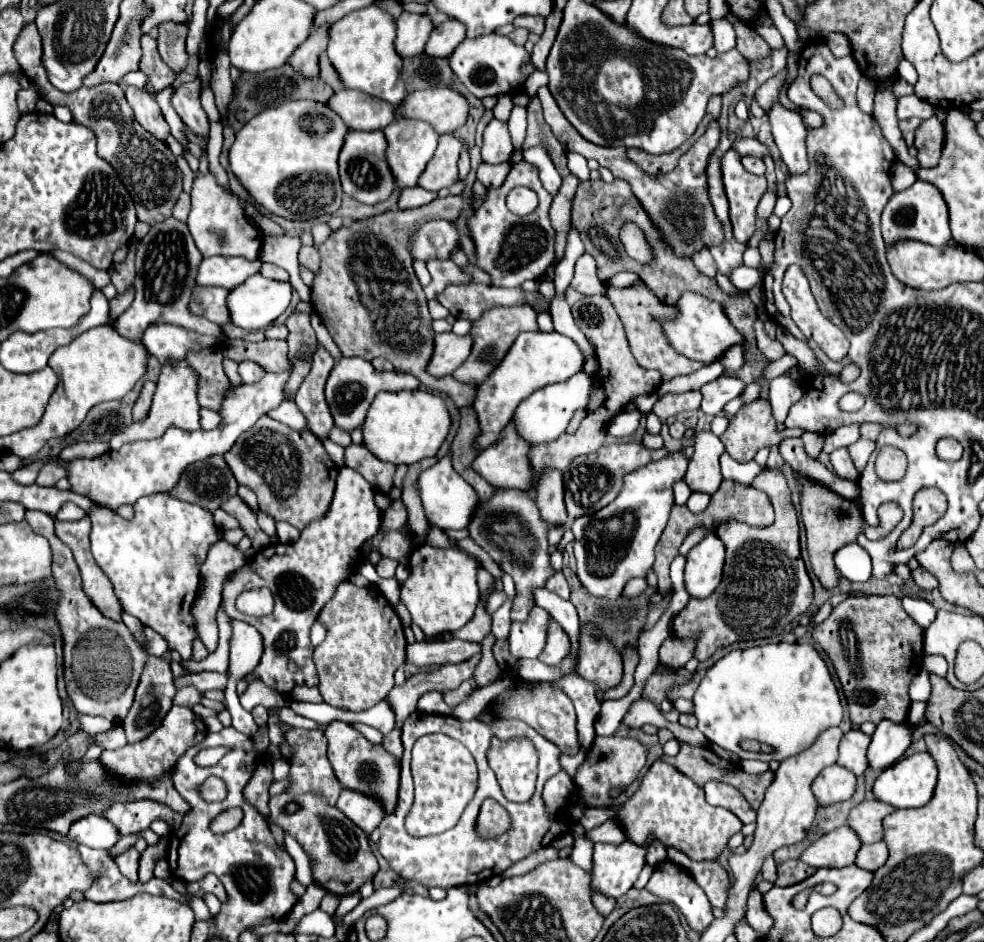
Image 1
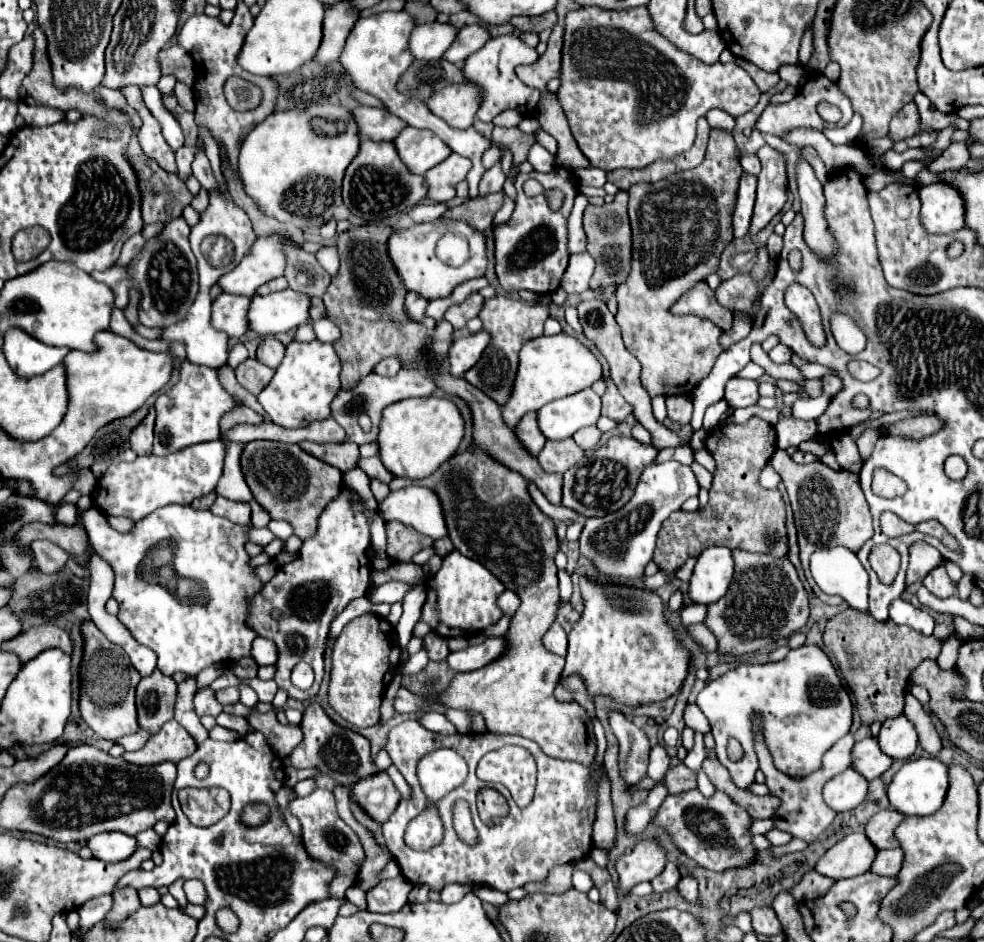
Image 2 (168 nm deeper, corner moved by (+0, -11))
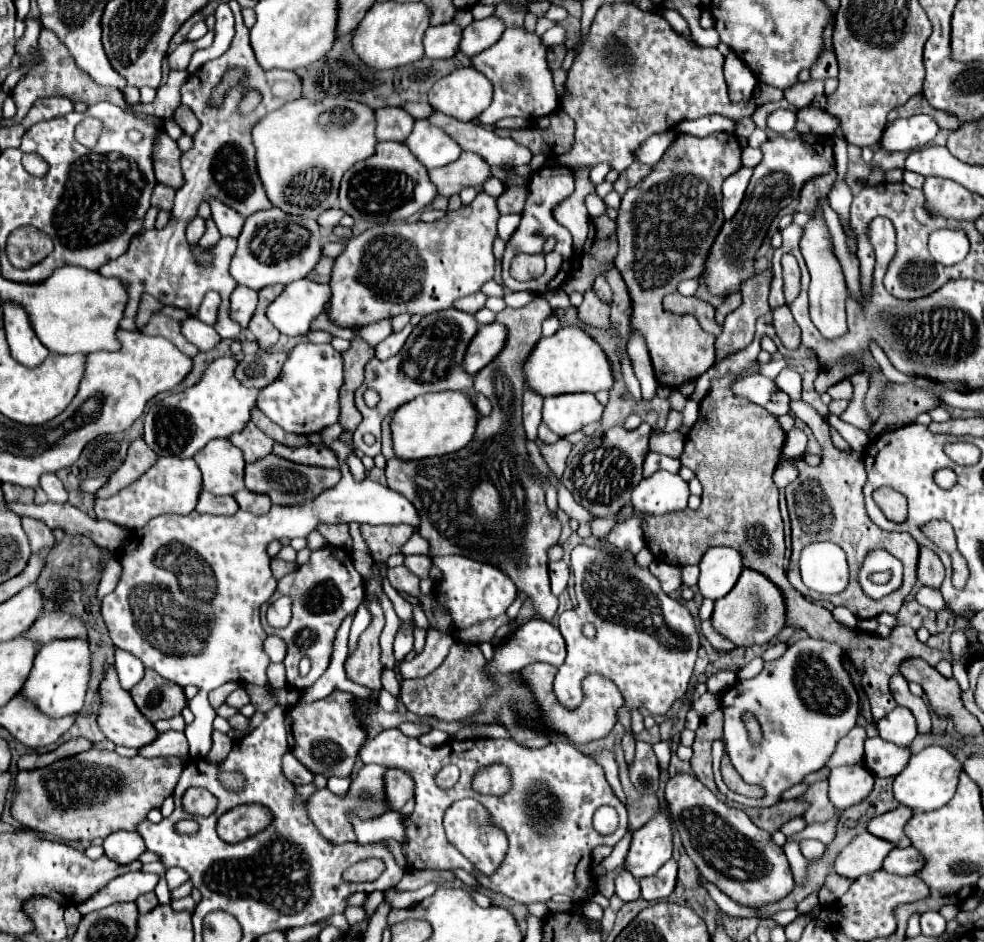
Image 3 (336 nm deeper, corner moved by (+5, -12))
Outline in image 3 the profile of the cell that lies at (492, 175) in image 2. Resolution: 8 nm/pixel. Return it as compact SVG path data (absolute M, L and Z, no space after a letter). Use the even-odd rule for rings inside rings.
M479 191L473 203L463 205L459 211L447 211L445 217L439 221L375 225L365 233L349 239L345 243L345 251L335 259L329 283L333 291L327 311L329 321L337 327L365 327L381 319L397 317L401 313L427 315L439 309L449 309L453 307L455 299L477 293L483 287L483 283L493 279L493 242L497 235L499 215L501 213L497 209L497 201L489 197L485 191Z

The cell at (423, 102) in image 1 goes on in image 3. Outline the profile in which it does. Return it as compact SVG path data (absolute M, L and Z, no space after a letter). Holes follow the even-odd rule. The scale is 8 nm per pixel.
M461 67L441 77L429 93L429 103L459 121L477 119L493 101L491 81L473 67Z

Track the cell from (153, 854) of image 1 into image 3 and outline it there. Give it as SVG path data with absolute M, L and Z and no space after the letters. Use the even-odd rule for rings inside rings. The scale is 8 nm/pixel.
M143 893L141 897L137 897L135 903L139 907L139 913L149 913L151 909L155 909L155 905L159 905L155 893Z

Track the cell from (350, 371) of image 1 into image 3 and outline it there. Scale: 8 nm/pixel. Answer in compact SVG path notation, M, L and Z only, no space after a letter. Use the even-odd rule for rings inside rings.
M453 307L445 309L445 311L435 311L435 313L425 315L419 321L419 325L407 337L403 349L395 357L389 357L385 361L379 361L377 357L373 357L365 365L365 381L355 391L355 405L361 411L363 421L353 433L355 445L365 455L374 458L375 455L381 453L382 421L389 411L401 407L403 403L407 403L419 395L425 395L425 393L433 393L433 391L463 391L463 393L467 393L473 389L473 375L469 375L463 369L463 357L465 357L467 345L475 337L477 329L479 329L479 323L477 323L475 315L471 315L471 313L465 313L465 311L459 311ZM365 389L379 391L381 401L377 407L371 409L365 405L365 401L363 401ZM365 433L373 433L377 437L377 443L373 447L363 443Z

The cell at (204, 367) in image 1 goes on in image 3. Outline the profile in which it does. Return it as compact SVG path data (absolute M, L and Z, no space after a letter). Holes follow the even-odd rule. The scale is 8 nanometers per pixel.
M253 421L243 431L231 435L231 443L235 443L235 447L243 451L245 463L255 463L259 461L259 457L267 457L271 453L271 447L275 445L275 441L261 433Z

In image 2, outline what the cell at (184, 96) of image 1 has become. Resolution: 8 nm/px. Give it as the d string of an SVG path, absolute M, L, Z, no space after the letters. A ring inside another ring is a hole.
M204 150L196 152L196 158L192 162L192 174L198 178L202 188L212 190L216 186L216 180L214 180L214 174L212 174L212 168L210 168L210 162L208 162Z

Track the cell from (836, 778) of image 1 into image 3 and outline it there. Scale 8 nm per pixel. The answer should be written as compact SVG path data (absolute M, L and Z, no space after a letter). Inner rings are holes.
M865 765L835 767L829 777L829 799L835 807L847 809L861 803L873 791L875 775Z

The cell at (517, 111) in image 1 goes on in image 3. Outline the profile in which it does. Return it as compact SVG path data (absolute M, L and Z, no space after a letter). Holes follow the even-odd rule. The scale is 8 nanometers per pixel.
M519 214L501 215L499 225L497 225L497 235L499 239L503 239L505 243L511 239L511 235L515 233L515 229L519 227L521 216Z

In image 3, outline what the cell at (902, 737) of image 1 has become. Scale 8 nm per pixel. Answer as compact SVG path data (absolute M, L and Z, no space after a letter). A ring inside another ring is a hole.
M895 707L891 713L877 721L877 731L885 741L907 747L917 737L917 723L909 709Z

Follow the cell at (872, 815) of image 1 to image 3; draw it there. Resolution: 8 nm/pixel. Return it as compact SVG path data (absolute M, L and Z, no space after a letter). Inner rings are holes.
M905 805L889 811L889 813L883 813L879 817L875 817L871 823L869 823L869 831L875 833L877 837L881 839L887 839L891 843L895 843L897 847L909 847L911 841L909 837L905 835L903 827L905 823L913 817L913 811L907 809Z

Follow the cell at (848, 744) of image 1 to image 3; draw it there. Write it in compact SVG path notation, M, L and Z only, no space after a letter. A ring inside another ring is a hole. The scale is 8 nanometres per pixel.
M881 737L865 741L865 765L875 777L895 777L911 759L909 747L897 747Z

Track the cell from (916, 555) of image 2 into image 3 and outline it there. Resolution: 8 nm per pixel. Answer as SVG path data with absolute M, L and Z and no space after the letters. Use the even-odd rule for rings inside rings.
M791 401L791 413L801 419L815 435L815 439L819 439L821 451L823 451L823 461L817 467L807 465L805 461L797 461L799 467L799 477L797 481L793 481L791 485L785 487L785 495L787 495L787 507L789 507L789 517L791 517L791 529L793 529L793 555L789 561L789 569L787 569L787 579L789 583L803 595L807 595L807 589L799 579L799 553L803 549L805 543L815 543L815 541L831 541L837 543L845 553L847 553L847 561L849 561L849 571L851 571L851 583L847 587L847 591L843 591L841 595L833 595L827 597L827 601L831 601L833 605L845 605L851 609L851 613L855 613L855 617L859 619L871 619L871 617L879 617L881 613L891 613L897 615L905 597L909 595L909 591L915 585L915 569L917 569L917 557L919 557L919 545L915 543L915 539L909 533L887 533L883 529L879 529L867 515L865 505L863 505L863 485L867 481L867 471L865 471L865 461L863 455L849 449L849 451L839 451L829 437L829 425L827 421L807 403L799 401ZM875 549L887 549L887 553L895 555L901 563L903 563L903 583L897 591L893 591L891 595L875 601L871 597L867 597L857 581L857 573L861 569L861 563L865 559L865 555L869 551Z

